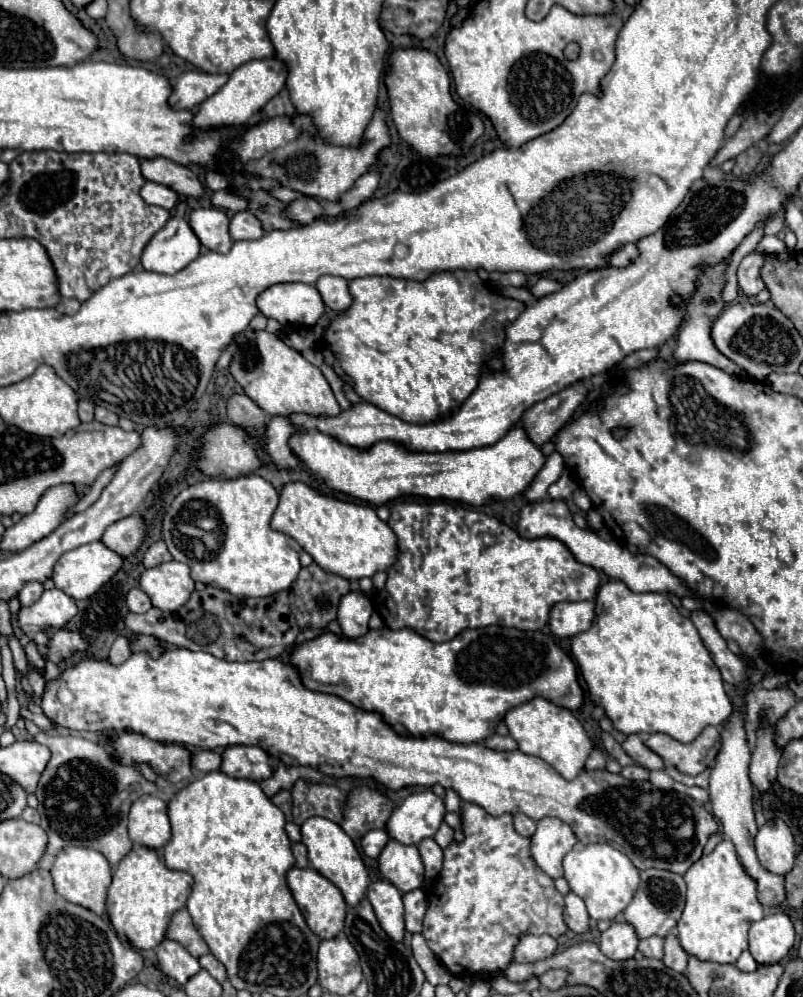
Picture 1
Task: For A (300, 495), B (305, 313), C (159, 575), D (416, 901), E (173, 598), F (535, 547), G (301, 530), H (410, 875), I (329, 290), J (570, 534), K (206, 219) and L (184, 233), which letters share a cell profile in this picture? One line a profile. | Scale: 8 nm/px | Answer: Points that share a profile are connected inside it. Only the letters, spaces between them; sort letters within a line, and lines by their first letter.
A G
B
C E
D
F
H
I
J
K
L

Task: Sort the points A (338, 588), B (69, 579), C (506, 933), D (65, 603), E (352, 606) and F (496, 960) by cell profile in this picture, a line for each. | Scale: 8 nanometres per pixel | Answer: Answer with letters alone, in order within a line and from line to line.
A
B
C F
D
E

